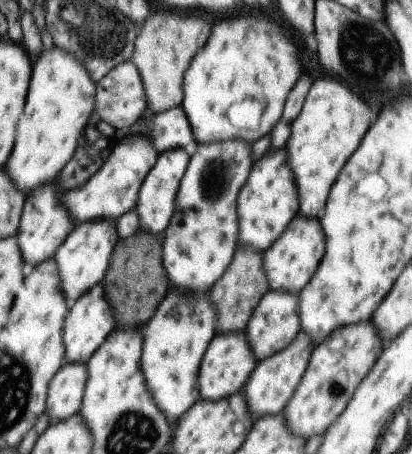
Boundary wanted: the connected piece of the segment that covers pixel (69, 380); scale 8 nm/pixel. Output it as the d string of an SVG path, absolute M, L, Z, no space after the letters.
M64 361L64 365L57 371L52 385L49 386L46 413L51 417L51 424L65 421L75 413L80 413L88 379L87 364Z

